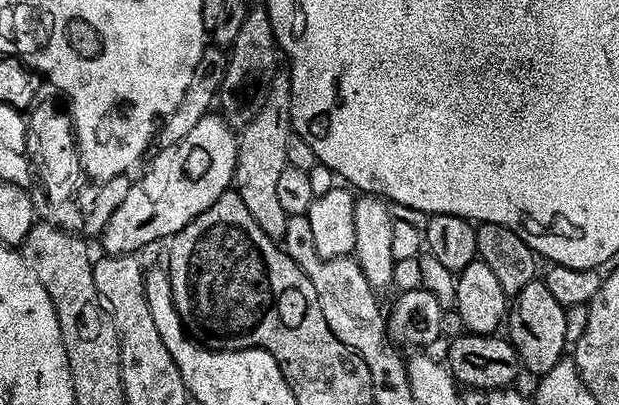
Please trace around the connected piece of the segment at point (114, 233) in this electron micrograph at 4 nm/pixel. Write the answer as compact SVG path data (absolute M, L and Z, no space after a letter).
M210 114L191 130L191 134L176 148L158 151L157 161L149 168L145 181L134 183L127 202L115 212L115 218L105 227L104 251L110 256L141 254L148 244L180 236L192 220L199 218L219 198L234 187L241 146L238 133L229 129L221 116Z

